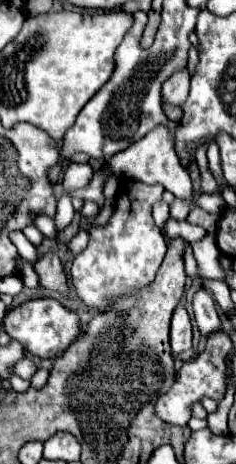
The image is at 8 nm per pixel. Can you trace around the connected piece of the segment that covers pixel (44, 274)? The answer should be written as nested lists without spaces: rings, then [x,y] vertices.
[[[43,253],[37,261],[35,261],[35,273],[39,275],[39,283],[47,289],[55,289],[65,293],[67,285],[65,285],[65,273],[61,271],[61,261],[55,253]]]

